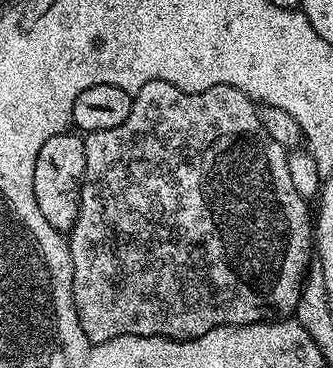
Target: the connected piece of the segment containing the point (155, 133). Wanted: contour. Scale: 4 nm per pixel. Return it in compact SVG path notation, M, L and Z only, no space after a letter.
M149 79L141 87L135 88L130 105L130 117L122 121L114 129L102 129L101 131L90 131L83 136L84 152L86 153L86 169L84 178L80 180L80 204L78 205L78 221L74 221L72 230L67 232L68 248L70 249L70 261L72 262L72 296L74 297L74 309L78 313L78 325L82 325L82 333L86 333L89 344L105 343L114 337L123 335L163 335L165 339L196 339L214 330L215 327L245 327L251 323L267 323L289 318L295 312L298 305L301 286L309 270L308 254L314 251L314 223L308 219L309 204L294 190L294 184L290 181L290 169L288 168L288 155L282 148L266 133L262 125L257 108L253 100L246 93L234 89L230 85L214 85L202 93L187 95L182 89L170 85L167 79Z

